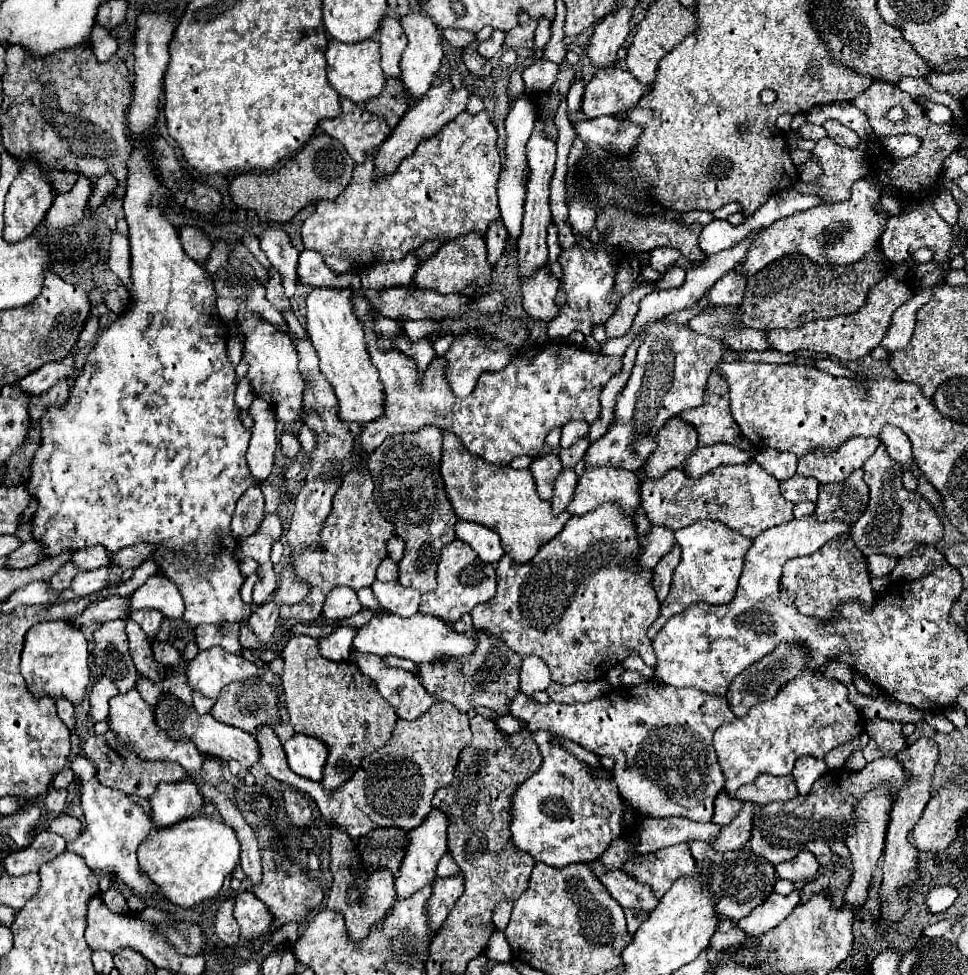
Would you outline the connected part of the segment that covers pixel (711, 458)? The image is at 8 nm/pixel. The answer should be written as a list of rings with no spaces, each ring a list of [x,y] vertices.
[[[712,444],[698,448],[690,460],[686,460],[684,472],[688,476],[704,476],[706,472],[722,464],[744,464],[754,458],[754,450],[744,450],[734,444]]]

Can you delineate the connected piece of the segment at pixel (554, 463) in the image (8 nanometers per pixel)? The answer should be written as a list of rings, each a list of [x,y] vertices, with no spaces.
[[[546,454],[546,456],[538,456],[532,460],[532,464],[528,466],[528,470],[534,476],[536,482],[536,490],[540,494],[542,500],[550,500],[552,496],[552,484],[558,476],[558,472],[562,472],[562,464],[560,458],[556,454]]]

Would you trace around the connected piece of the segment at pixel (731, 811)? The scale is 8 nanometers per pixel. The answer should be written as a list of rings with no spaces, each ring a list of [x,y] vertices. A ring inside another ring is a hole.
[[[720,792],[714,800],[714,818],[712,818],[712,822],[718,824],[718,826],[726,826],[736,818],[736,814],[740,810],[742,810],[740,800],[728,800],[728,796],[724,792]]]

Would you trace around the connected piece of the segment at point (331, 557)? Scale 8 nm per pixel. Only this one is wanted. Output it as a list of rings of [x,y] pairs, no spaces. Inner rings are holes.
[[[350,472],[334,496],[332,512],[320,530],[320,548],[306,548],[294,556],[296,576],[310,586],[310,594],[296,604],[282,604],[280,618],[296,618],[300,622],[314,622],[322,614],[324,600],[334,586],[350,586],[354,590],[370,586],[376,580],[376,568],[386,558],[386,540],[392,538],[394,526],[382,518],[372,500],[374,484],[370,472]]]

